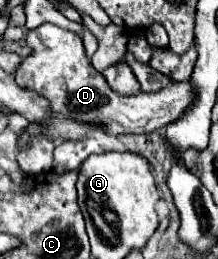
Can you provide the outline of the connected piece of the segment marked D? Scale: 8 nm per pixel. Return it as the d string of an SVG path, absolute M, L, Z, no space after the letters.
M44 23L38 29L26 33L26 43L30 55L22 59L16 69L16 81L22 89L34 89L40 97L46 97L50 111L56 117L70 117L76 121L98 123L104 131L112 135L120 133L150 133L158 127L174 121L192 99L190 83L172 83L156 93L140 91L136 95L124 97L112 91L102 73L98 73L84 55L84 45L80 35L60 29L56 25Z

